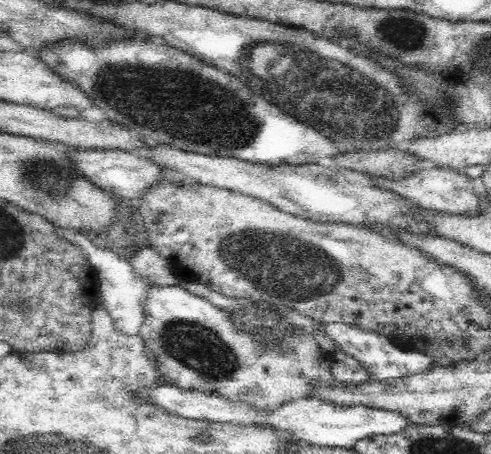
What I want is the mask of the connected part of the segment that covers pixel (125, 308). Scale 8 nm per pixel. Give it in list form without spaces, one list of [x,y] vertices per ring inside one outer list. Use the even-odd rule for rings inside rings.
[[[56,228],[56,233],[68,239],[71,243],[82,247],[87,254],[90,265],[96,269],[99,279],[99,291],[101,294],[101,306],[108,313],[114,330],[126,336],[141,336],[140,328],[144,322],[144,302],[155,286],[152,281],[144,275],[134,275],[127,270],[126,263],[119,258],[119,255],[108,249],[97,248],[90,240],[79,232]]]

